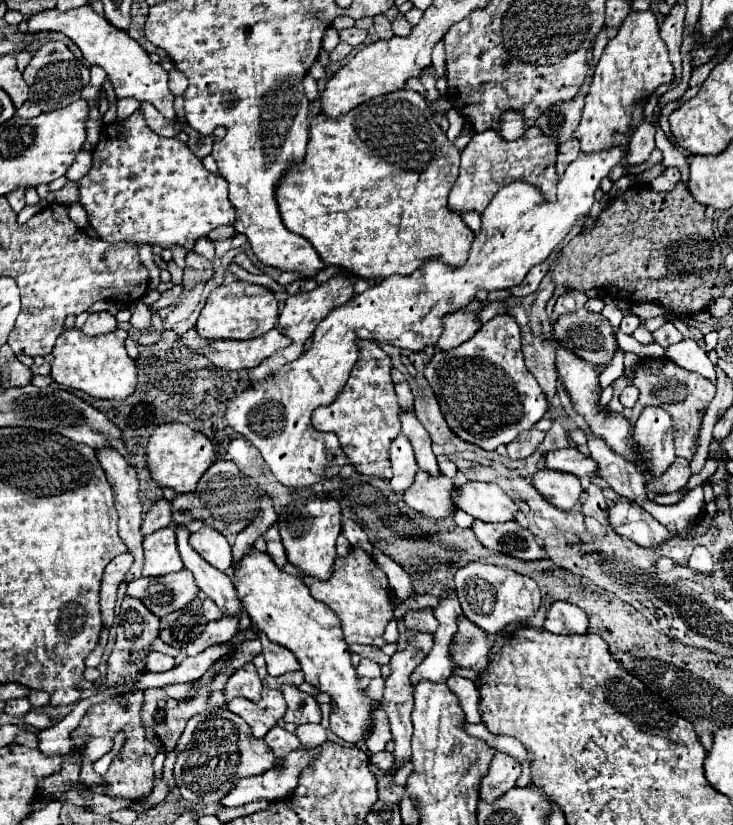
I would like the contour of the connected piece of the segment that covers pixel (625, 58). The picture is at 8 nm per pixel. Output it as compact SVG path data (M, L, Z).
M631 10L623 20L615 38L605 46L595 72L591 76L591 86L585 96L583 116L573 132L581 142L583 152L595 152L611 148L615 142L625 142L619 134L627 130L627 118L631 118L631 106L635 100L657 90L661 84L673 80L673 64L669 62L669 50L659 36L659 22L655 12Z

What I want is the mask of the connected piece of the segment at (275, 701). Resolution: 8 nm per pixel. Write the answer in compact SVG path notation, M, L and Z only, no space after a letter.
M263 688L259 702L249 702L247 698L233 698L227 708L245 718L255 738L263 738L285 714L285 700L279 690Z

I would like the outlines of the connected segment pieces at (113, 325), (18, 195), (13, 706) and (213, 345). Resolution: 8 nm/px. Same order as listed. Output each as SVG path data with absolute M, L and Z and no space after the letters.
M95 312L87 318L87 322L81 328L87 336L97 336L97 334L109 334L117 330L117 320L109 312Z
M17 188L17 190L13 190L11 194L7 194L7 200L9 200L9 204L11 204L11 208L15 210L15 212L21 212L21 208L25 206L25 200L23 200L23 188Z
M15 698L15 700L9 700L7 706L5 706L5 712L11 714L11 716L25 716L29 710L31 710L31 704L29 704L27 698Z
M191 328L181 338L185 346L191 346L191 350L207 356L217 368L225 368L225 370L253 368L263 358L289 346L291 342L277 330L271 330L255 340L209 340L209 338L201 338L195 332L195 328Z

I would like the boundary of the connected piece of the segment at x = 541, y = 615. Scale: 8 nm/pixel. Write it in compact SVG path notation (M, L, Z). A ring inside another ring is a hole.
M542 602L539 610L534 616L526 620L525 625L537 630L542 629L550 605L550 602Z

